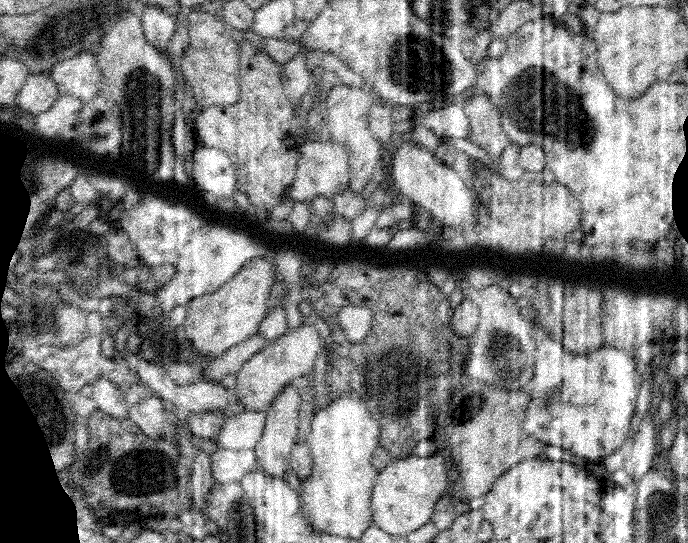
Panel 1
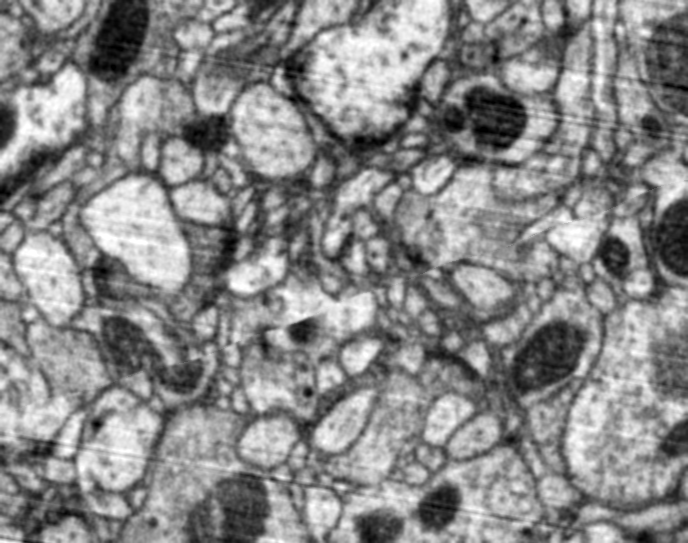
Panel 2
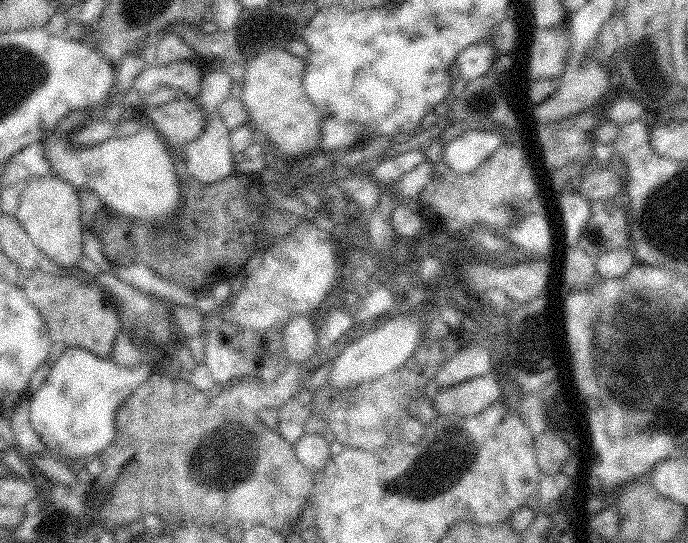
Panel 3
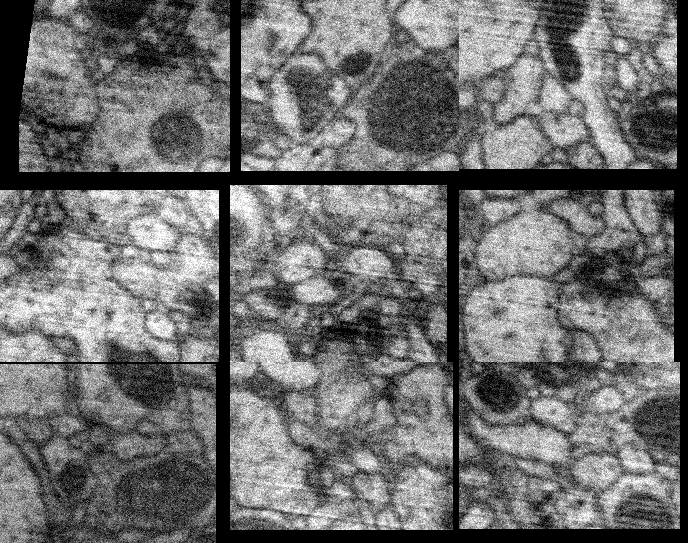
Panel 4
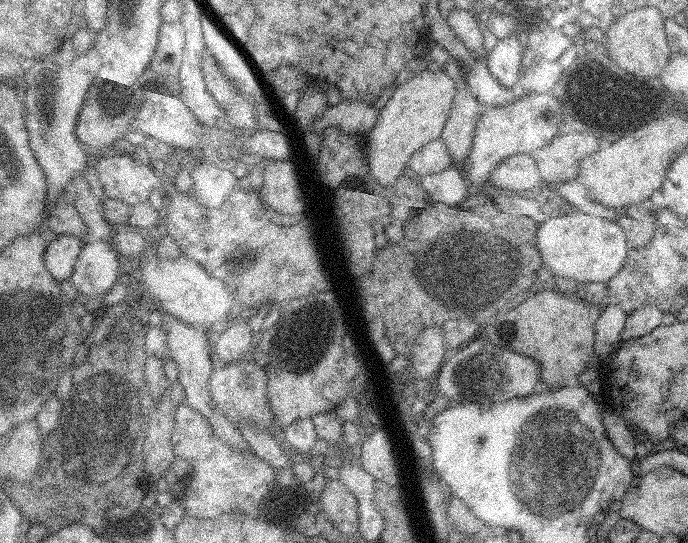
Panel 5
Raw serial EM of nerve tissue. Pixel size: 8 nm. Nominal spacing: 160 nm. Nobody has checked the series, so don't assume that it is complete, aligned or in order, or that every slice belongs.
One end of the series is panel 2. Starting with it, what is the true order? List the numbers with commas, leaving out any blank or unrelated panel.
2, 3, 1, 4, 5

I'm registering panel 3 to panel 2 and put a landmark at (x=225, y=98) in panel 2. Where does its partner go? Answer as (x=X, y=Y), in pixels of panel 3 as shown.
(x=244, y=66)

